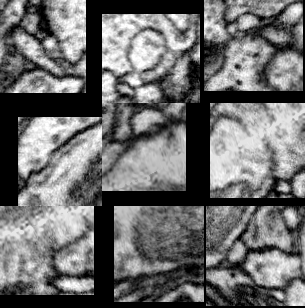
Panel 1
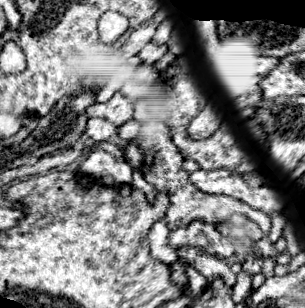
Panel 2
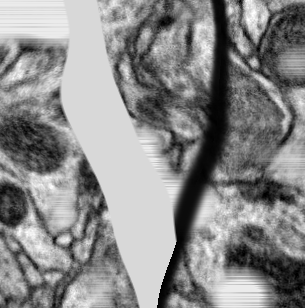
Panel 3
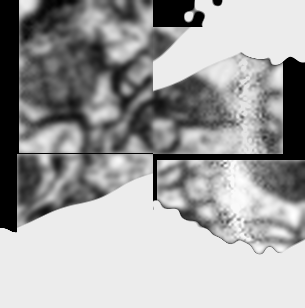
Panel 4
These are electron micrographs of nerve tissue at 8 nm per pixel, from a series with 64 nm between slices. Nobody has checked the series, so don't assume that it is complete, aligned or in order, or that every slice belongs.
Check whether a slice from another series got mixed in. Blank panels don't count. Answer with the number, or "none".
2

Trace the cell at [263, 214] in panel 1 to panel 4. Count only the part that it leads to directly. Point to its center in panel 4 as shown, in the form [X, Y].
[137, 73]

